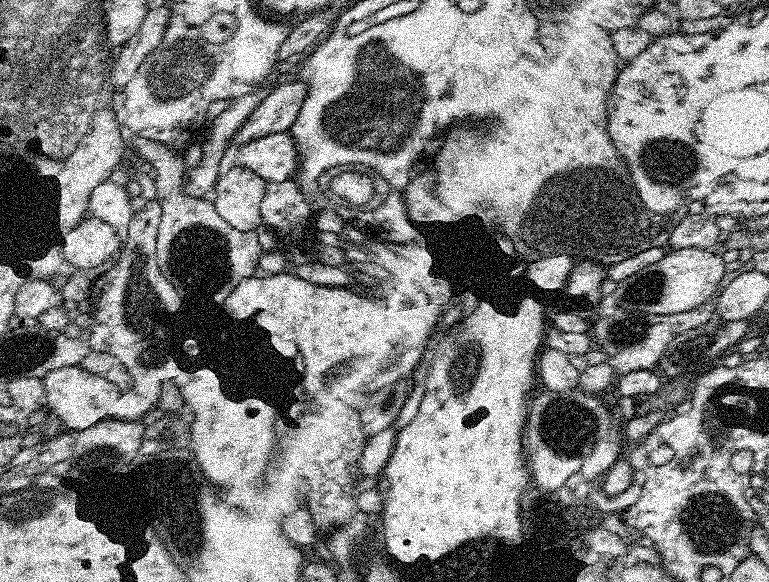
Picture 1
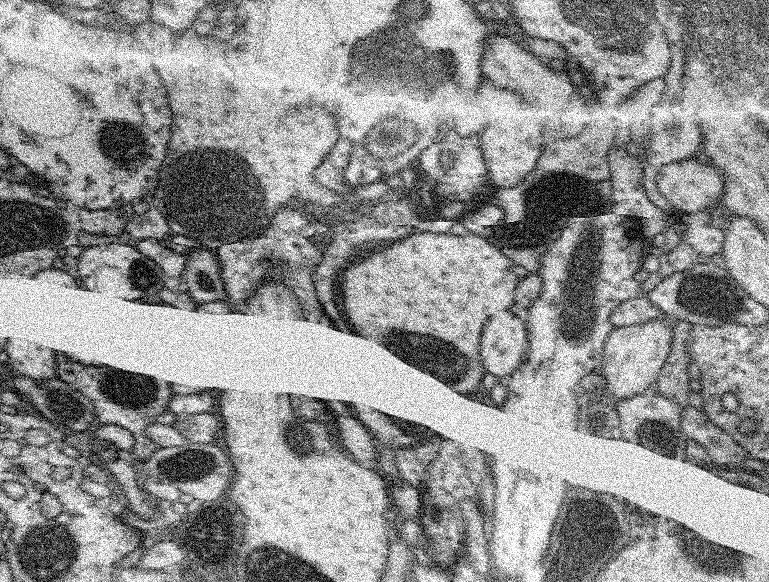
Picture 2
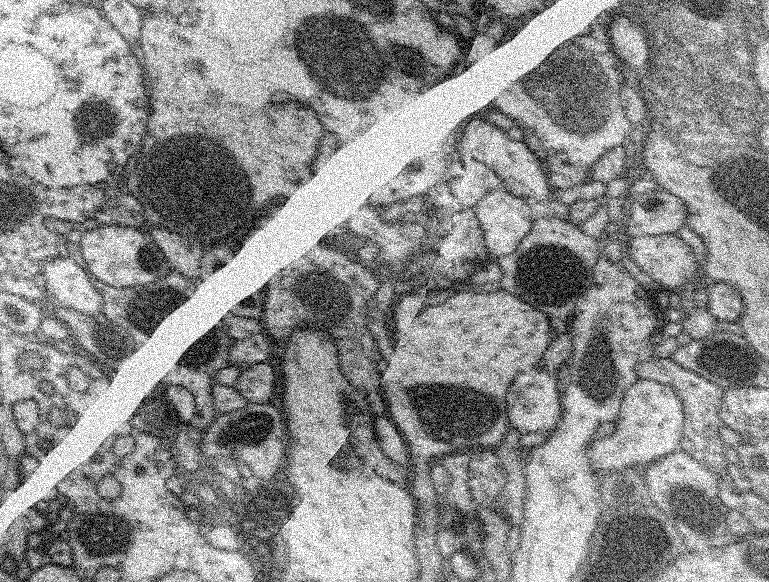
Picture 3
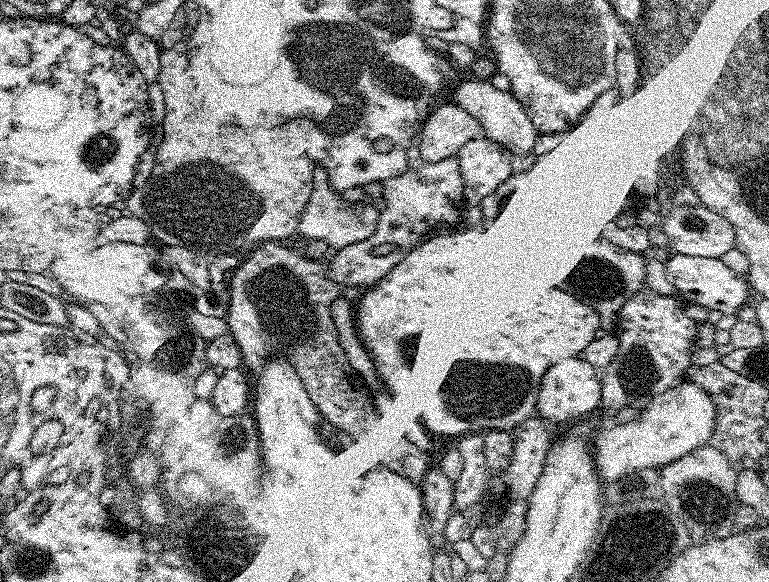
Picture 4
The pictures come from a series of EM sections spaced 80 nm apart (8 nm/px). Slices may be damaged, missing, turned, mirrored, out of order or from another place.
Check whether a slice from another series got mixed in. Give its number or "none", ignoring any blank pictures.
none

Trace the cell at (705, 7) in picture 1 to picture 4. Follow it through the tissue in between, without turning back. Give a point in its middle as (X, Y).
(82, 9)

